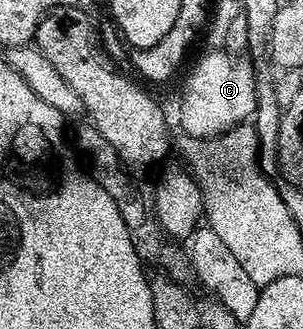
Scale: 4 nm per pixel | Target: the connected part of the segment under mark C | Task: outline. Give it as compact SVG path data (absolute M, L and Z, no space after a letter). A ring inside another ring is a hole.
M224 50L209 52L197 60L197 65L189 72L185 80L185 89L181 92L181 128L189 136L212 138L223 132L236 128L238 124L248 121L257 110L257 90L259 80L253 77L253 68L245 58L234 58Z

